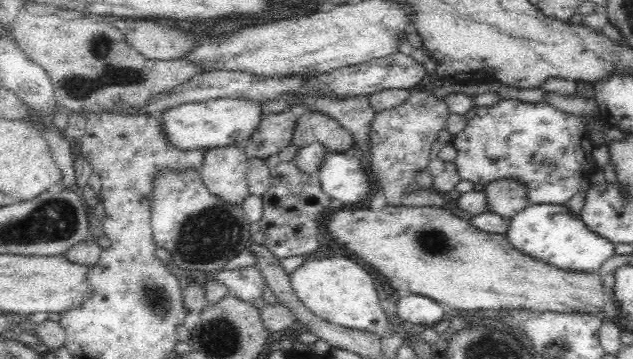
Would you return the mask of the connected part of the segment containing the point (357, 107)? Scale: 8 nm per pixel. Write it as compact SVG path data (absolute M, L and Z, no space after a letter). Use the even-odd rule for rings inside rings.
M315 93L313 97L303 99L303 106L330 115L352 133L356 143L360 141L368 146L369 126L376 114L369 105L368 95L333 101Z

